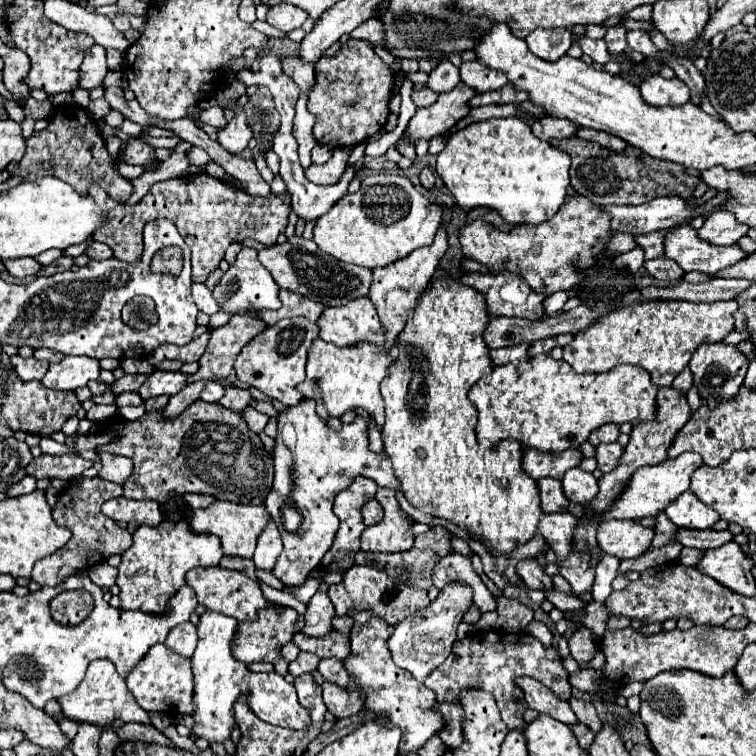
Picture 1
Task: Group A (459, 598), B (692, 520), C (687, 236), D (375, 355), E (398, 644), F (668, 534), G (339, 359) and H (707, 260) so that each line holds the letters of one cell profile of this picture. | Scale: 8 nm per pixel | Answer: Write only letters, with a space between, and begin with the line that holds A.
A E
B
C H
D G
F

